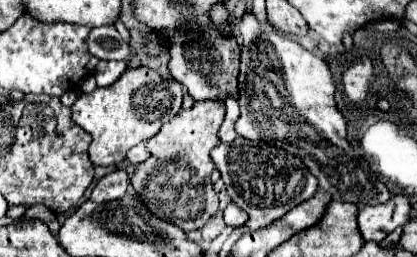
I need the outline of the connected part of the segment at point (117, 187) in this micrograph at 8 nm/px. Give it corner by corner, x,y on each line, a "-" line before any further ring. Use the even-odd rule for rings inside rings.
116,169
96,183
96,187
92,189
90,201
94,203
114,201
126,193
126,187
128,187
128,173
124,169

